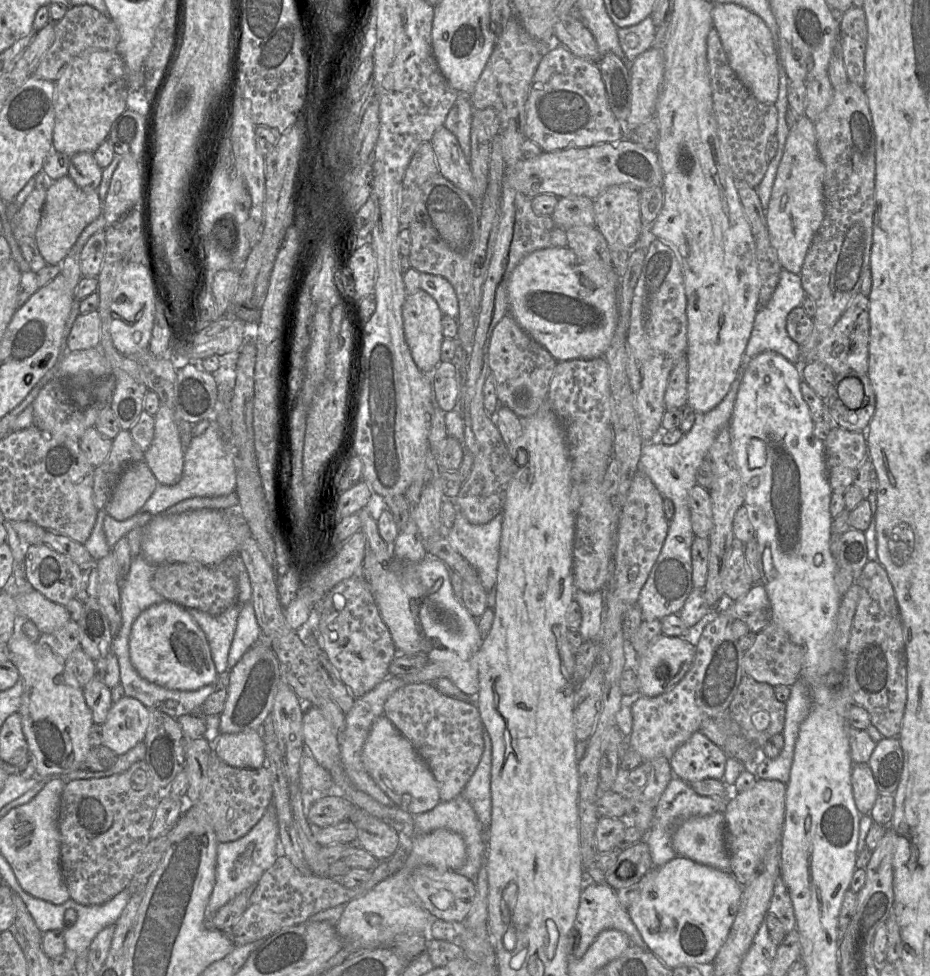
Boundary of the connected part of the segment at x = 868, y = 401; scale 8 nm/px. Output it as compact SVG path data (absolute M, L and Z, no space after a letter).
M844 372L836 374L834 378L834 384L831 389L832 398L830 398L828 401L831 415L833 416L835 421L837 421L837 425L845 430L852 432L867 430L867 427L874 415L876 406L875 398L869 398L866 391L863 407L857 410L848 409L838 398L837 387L843 379L855 377L864 386L862 378L854 375L856 373L857 372Z

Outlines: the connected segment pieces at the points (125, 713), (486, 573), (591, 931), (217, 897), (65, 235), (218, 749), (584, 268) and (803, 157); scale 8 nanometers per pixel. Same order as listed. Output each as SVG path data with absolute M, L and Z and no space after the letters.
M124 696L113 703L102 726L102 745L117 756L144 740L149 710L138 700Z
M457 509L447 539L452 547L477 571L486 592L496 587L503 512L483 525L470 523Z
M586 882L581 891L578 911L574 922L574 930L578 932L579 941L572 952L571 958L582 958L598 934L605 929L621 931L628 936L632 945L648 950L646 943L632 922L627 909L619 904L616 891L606 883Z
M271 804L267 807L259 822L255 824L246 835L235 841L218 842L215 884L209 902L206 906L206 916L214 915L222 906L234 899L237 895L251 886L256 885L263 873L275 863L279 855L284 854L280 852L277 816L274 807Z
M66 175L47 189L46 201L36 241L39 251L49 265L60 265L76 243L84 228L102 214L102 201L97 191L84 191Z
M258 731L219 734L213 753L229 766L256 769L266 766L263 739Z
M548 247L526 256L514 269L508 283L509 311L521 328L559 361L604 356L618 323L617 290L620 276L613 265L600 260L582 260L569 247Z
M805 115L800 116L787 137L765 210L766 228L780 264L794 274L800 275L806 254L824 219L824 175L825 166L817 149L814 122Z

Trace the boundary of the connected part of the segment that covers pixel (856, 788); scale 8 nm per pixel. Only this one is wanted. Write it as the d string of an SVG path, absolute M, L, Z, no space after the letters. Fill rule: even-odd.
M867 763L854 764L851 774L853 797L858 811L869 814L879 795L879 791Z

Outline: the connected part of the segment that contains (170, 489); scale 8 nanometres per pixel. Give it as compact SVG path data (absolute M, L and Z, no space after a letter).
M216 421L199 436L191 439L184 452L184 464L180 481L172 486L159 484L140 511L159 515L171 506L189 498L219 497L235 491L236 468L234 453L228 442L221 437L221 429Z

